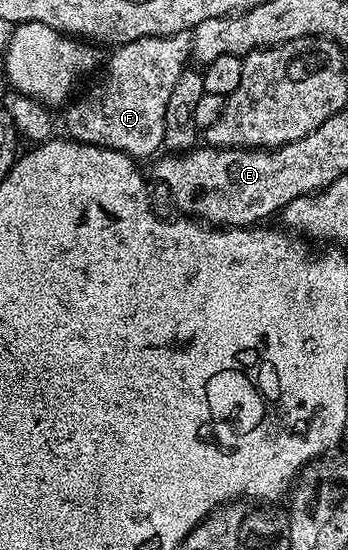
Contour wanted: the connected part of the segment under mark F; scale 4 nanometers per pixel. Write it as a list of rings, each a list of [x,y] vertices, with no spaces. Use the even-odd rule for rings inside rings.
[[[188,32],[149,36],[114,47],[107,67],[106,62],[102,67],[99,83],[66,107],[68,110],[63,114],[66,137],[90,146],[113,148],[136,160],[158,155],[164,149],[165,103],[173,93],[173,84],[177,84],[188,65],[190,52]]]

